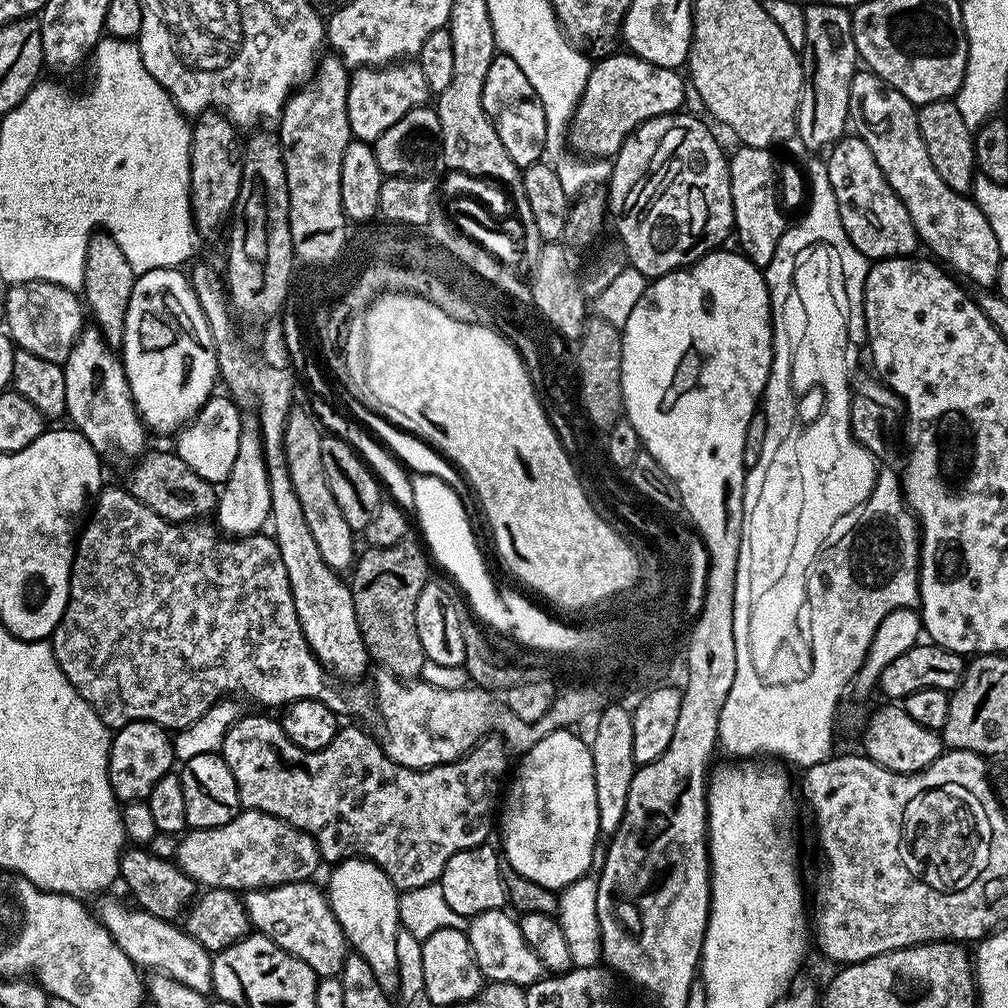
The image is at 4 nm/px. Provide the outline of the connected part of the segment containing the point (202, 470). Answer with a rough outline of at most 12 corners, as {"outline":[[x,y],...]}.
{"outline":[[208,397],[179,429],[177,456],[220,486],[238,458],[241,409]]}

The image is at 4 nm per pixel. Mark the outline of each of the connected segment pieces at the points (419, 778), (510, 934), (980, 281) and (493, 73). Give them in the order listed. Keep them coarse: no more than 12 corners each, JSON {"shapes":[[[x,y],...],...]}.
{"shapes":[[[241,715],[222,755],[245,809],[321,861],[437,883],[492,832],[509,749],[398,766],[360,728],[311,752]],[[517,917],[469,919],[485,981],[521,986],[545,975]],[[870,71],[851,127],[919,243],[991,289],[998,238],[930,162],[917,105]],[[514,58],[486,70],[482,106],[520,169],[546,152],[546,110]]]}

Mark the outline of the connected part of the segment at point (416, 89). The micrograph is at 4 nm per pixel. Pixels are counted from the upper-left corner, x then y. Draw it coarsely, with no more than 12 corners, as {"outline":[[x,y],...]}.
{"outline":[[420,65],[355,69],[346,114],[357,140],[374,142],[427,105]]}

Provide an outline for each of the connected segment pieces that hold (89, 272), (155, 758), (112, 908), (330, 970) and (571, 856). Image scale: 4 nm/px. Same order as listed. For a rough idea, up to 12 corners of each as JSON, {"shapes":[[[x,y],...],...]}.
{"shapes":[[[109,232],[84,251],[82,300],[94,326],[124,347],[138,273]],[[115,729],[108,777],[117,801],[144,800],[177,763],[169,729]],[[104,900],[96,919],[141,970],[211,993],[213,953],[173,921]],[[299,880],[243,893],[252,928],[317,977],[350,945],[327,895]],[[546,734],[502,800],[503,859],[563,890],[598,826],[589,741]]]}

